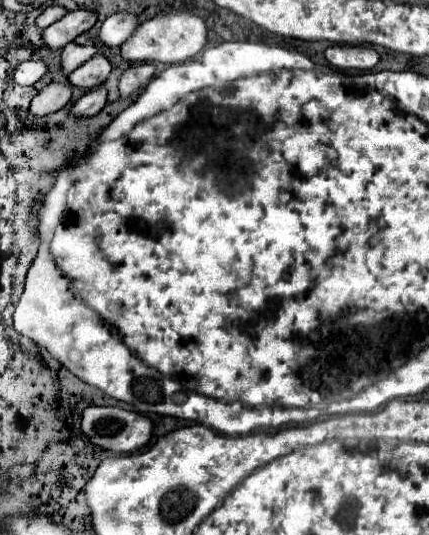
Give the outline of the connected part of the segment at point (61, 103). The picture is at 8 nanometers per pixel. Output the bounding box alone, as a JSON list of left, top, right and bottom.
[29,82,71,118]

